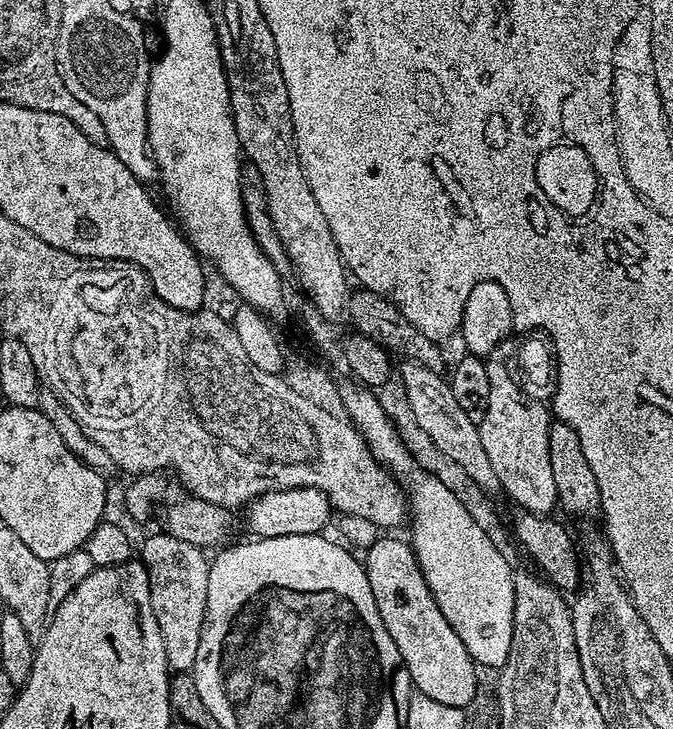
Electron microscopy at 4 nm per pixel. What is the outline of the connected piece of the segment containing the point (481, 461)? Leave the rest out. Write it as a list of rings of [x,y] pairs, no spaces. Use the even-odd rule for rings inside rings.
[[[403,361],[401,365],[398,375],[406,388],[406,398],[420,428],[433,440],[440,452],[451,457],[467,471],[467,475],[482,491],[489,496],[499,495],[502,490],[501,482],[490,463],[490,458],[487,457],[486,450],[483,449],[479,425],[472,422],[462,406],[455,401],[451,383],[441,373],[423,367],[415,361]]]

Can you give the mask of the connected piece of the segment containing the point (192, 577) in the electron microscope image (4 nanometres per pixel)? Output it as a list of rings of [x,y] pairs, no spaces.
[[[167,534],[152,536],[144,545],[139,546],[138,556],[148,569],[150,582],[150,606],[154,606],[154,618],[158,622],[158,630],[162,630],[162,643],[166,646],[166,658],[169,669],[173,673],[191,672],[194,658],[198,658],[198,644],[202,642],[202,626],[206,614],[206,590],[208,589],[208,565],[210,563],[205,549],[195,548],[190,542],[182,542],[182,538],[174,538]]]

